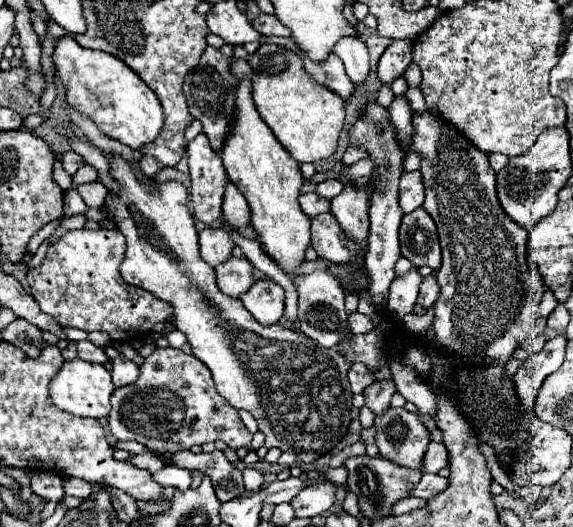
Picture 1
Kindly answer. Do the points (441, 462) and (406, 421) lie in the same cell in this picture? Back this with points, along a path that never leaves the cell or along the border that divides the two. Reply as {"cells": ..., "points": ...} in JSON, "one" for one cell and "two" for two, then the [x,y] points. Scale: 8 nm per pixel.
{"cells":"two","points":[[422,470],[424,466],[424,455],[427,453],[427,448],[430,444],[430,441]]}

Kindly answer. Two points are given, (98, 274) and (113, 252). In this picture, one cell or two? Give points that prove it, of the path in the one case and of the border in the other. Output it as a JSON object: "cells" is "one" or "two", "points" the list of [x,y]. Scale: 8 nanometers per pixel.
{"cells":"one","points":[[111,264]]}

